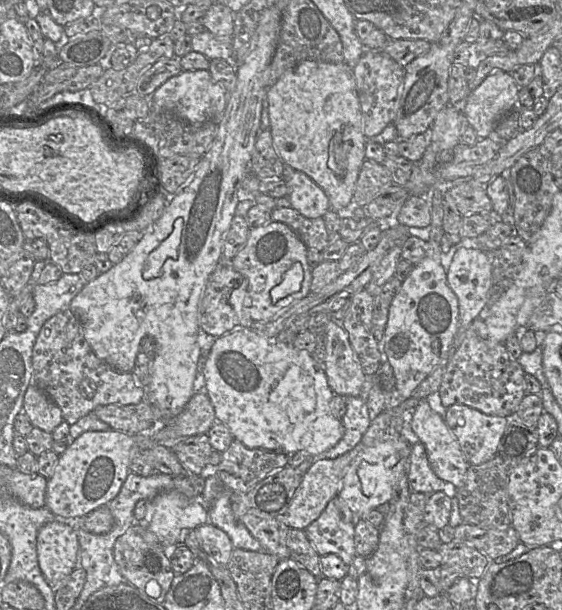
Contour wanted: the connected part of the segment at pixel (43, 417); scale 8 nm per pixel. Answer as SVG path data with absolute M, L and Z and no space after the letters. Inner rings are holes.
M33 383L24 395L23 411L29 417L33 427L50 434L63 421L59 406Z

